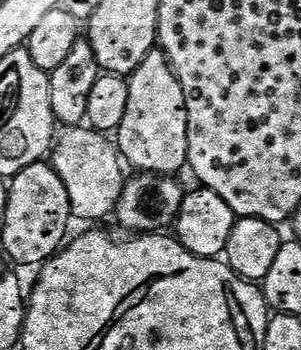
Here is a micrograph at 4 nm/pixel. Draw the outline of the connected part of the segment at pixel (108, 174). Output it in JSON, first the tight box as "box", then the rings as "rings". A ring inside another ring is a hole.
{"box":[50,126,126,221],"rings":[[[87,126],[65,127],[51,149],[50,163],[62,178],[62,186],[66,186],[70,210],[77,221],[109,219],[115,213],[118,198],[122,198],[126,168],[115,143],[105,133]]]}

